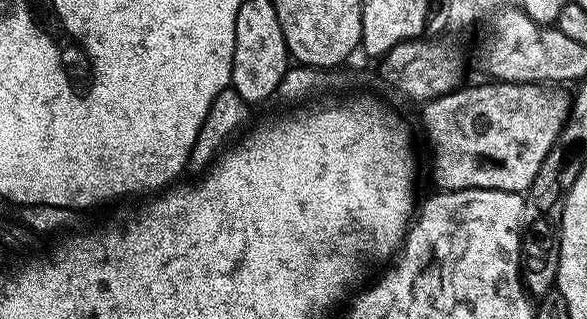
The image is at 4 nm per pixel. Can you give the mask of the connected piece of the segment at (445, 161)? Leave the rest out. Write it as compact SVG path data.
M495 81L491 85L475 85L472 89L460 87L452 93L426 102L423 109L423 129L427 132L427 145L431 148L431 177L439 191L452 189L492 189L526 194L545 155L561 135L567 121L568 94L554 93L554 88L542 84L515 85L512 81Z

